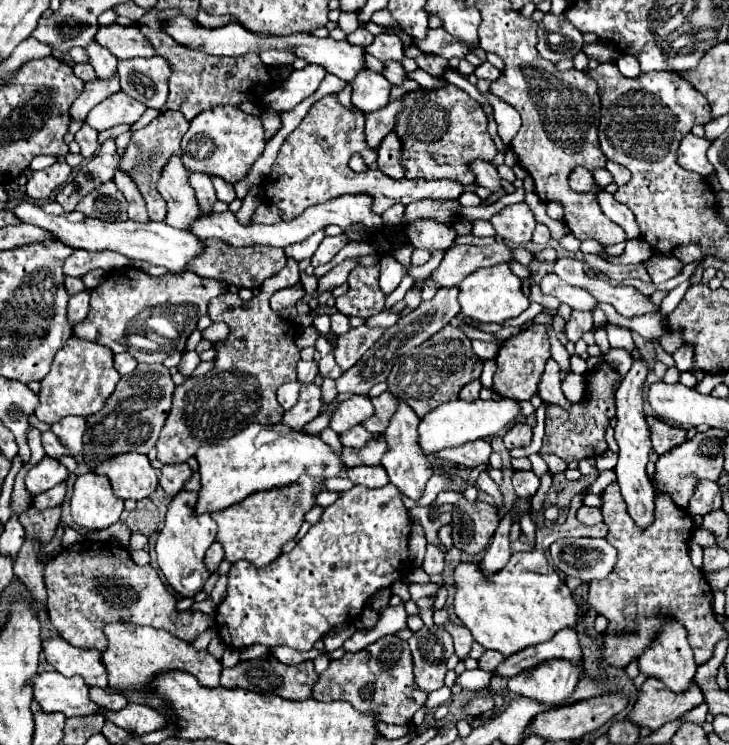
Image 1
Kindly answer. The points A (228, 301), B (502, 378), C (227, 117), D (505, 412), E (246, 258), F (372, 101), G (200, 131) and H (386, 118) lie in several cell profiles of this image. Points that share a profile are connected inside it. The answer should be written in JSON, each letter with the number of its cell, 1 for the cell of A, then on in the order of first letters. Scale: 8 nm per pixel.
{"A":1,"B":2,"C":3,"D":4,"E":5,"F":6,"G":3,"H":7}

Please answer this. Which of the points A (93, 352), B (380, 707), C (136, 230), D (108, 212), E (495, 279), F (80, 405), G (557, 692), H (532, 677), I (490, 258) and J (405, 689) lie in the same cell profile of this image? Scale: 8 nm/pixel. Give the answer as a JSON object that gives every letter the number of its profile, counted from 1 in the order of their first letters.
{"A":1,"B":2,"C":3,"D":4,"E":5,"F":1,"G":6,"H":6,"I":7,"J":2}

